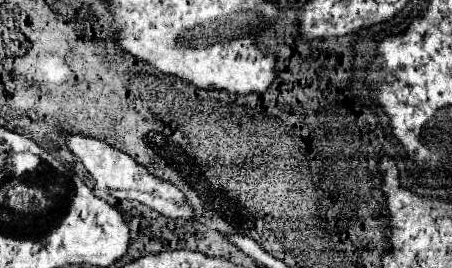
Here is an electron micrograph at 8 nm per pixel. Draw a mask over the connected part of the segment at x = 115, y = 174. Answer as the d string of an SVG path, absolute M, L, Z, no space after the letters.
M60 131L60 137L66 141L66 147L84 163L88 173L96 179L96 187L110 191L118 199L134 199L142 201L144 205L150 205L154 211L172 217L172 219L192 219L192 207L184 199L184 193L176 189L174 185L152 177L142 165L138 165L130 155L110 147L106 141L84 137L84 135L74 135Z

